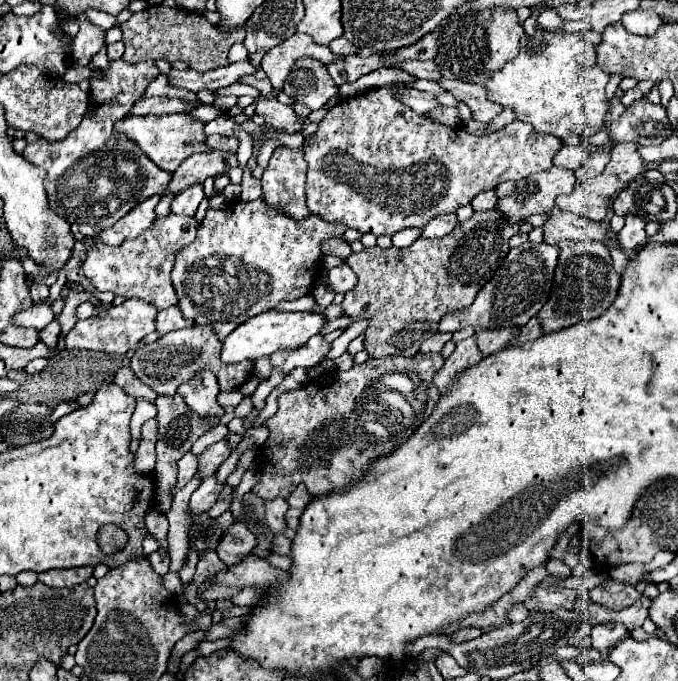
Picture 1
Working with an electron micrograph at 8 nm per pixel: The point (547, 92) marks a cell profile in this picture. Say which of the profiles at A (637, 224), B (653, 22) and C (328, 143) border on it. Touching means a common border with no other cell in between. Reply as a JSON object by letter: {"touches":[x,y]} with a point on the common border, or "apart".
{"A":"apart","B":"apart","C":{"touches":[537,131]}}

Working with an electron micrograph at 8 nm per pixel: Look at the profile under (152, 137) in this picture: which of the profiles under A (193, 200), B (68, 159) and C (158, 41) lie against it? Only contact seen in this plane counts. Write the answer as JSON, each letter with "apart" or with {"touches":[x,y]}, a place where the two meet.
{"A":"apart","B":{"touches":[139,146]},"C":"apart"}

